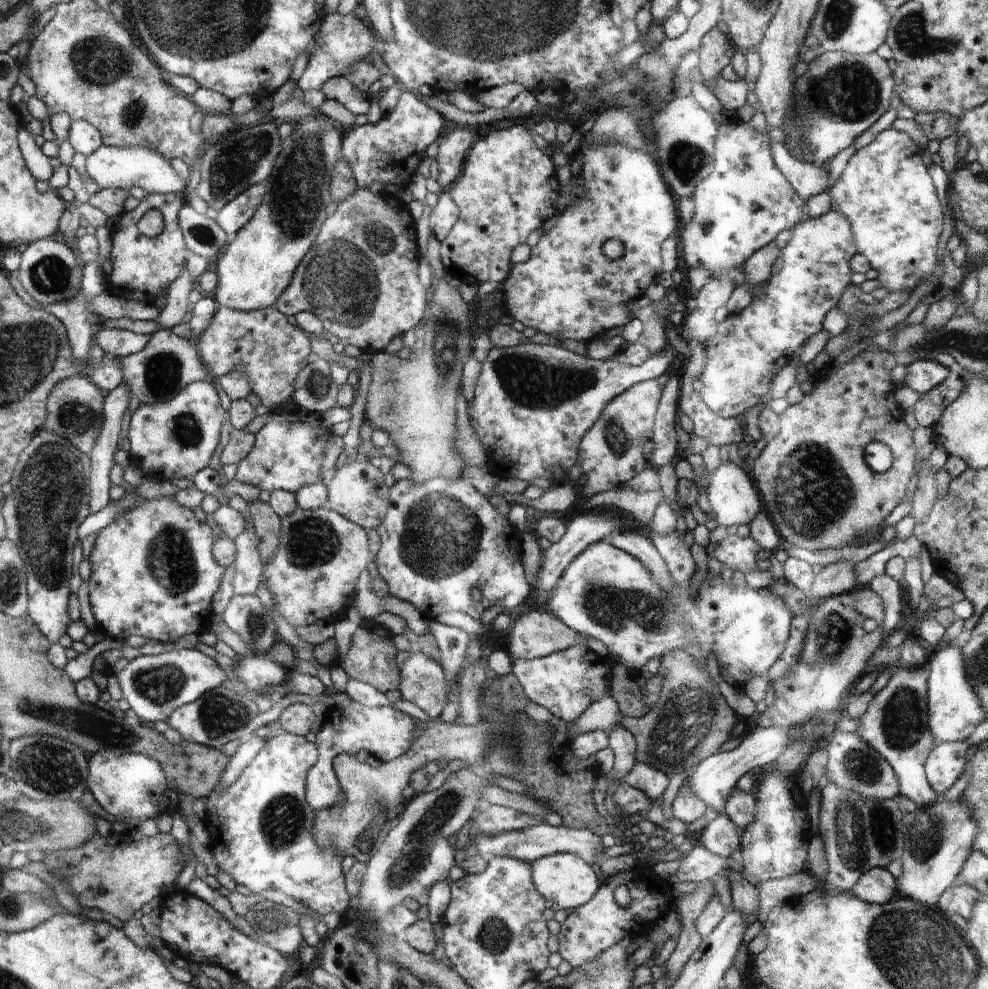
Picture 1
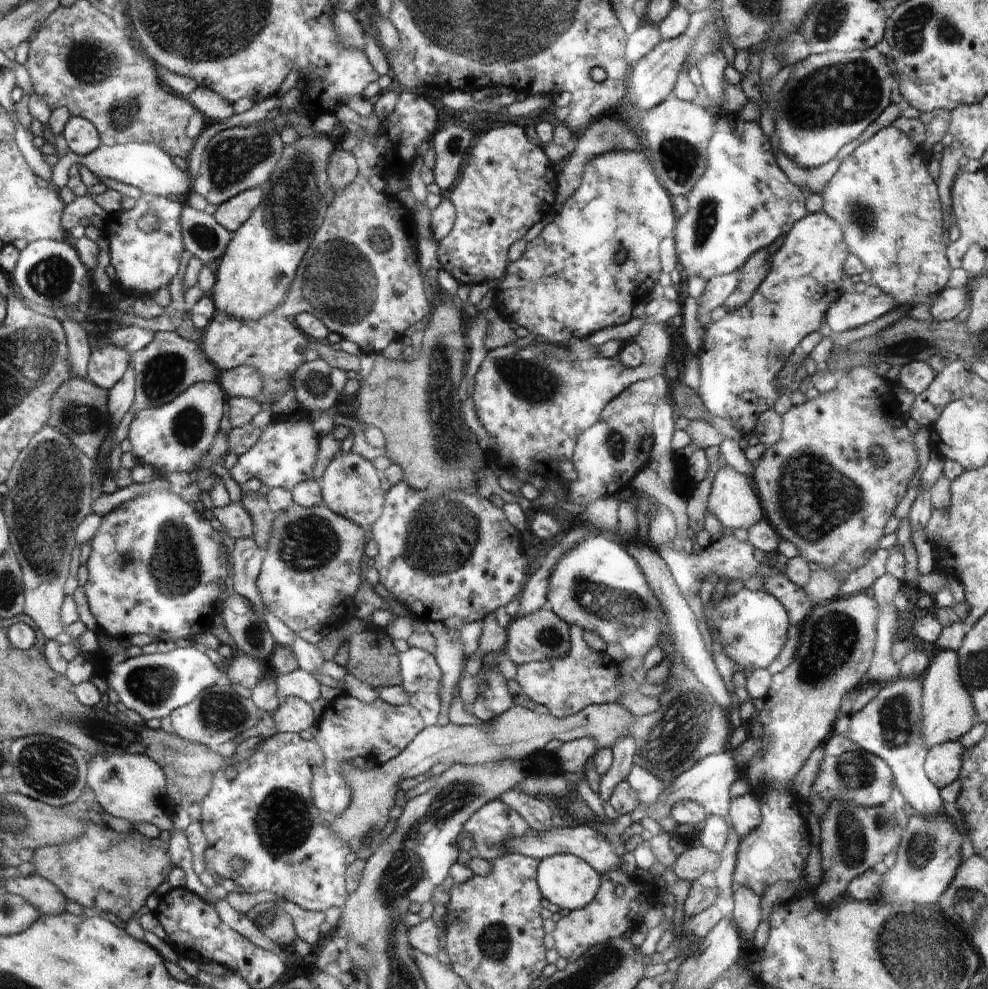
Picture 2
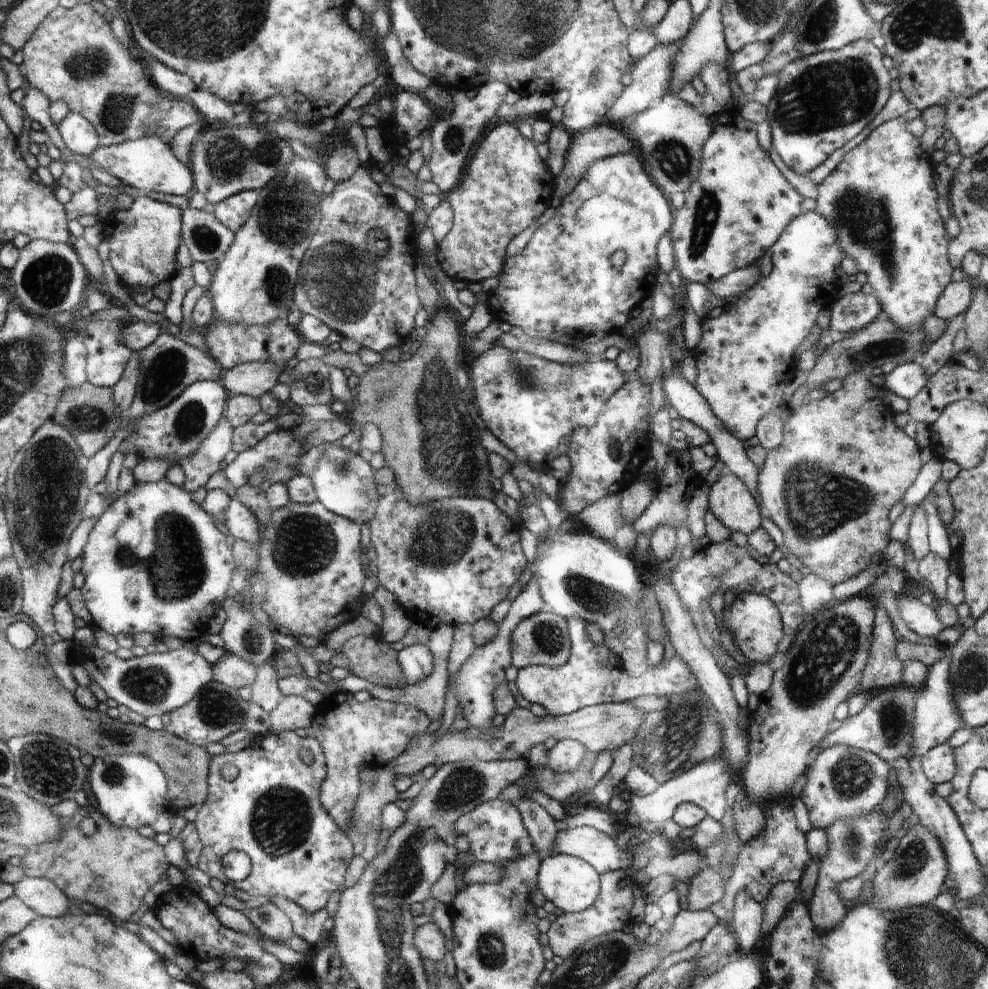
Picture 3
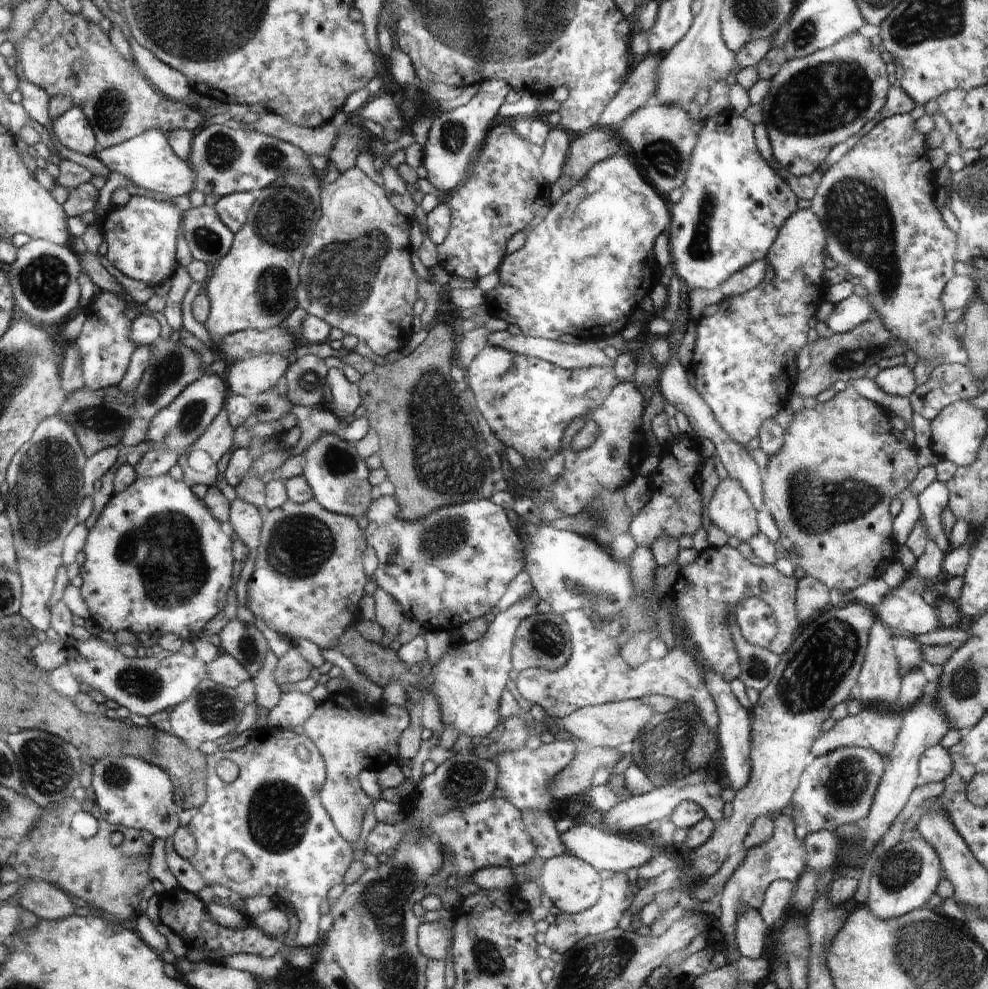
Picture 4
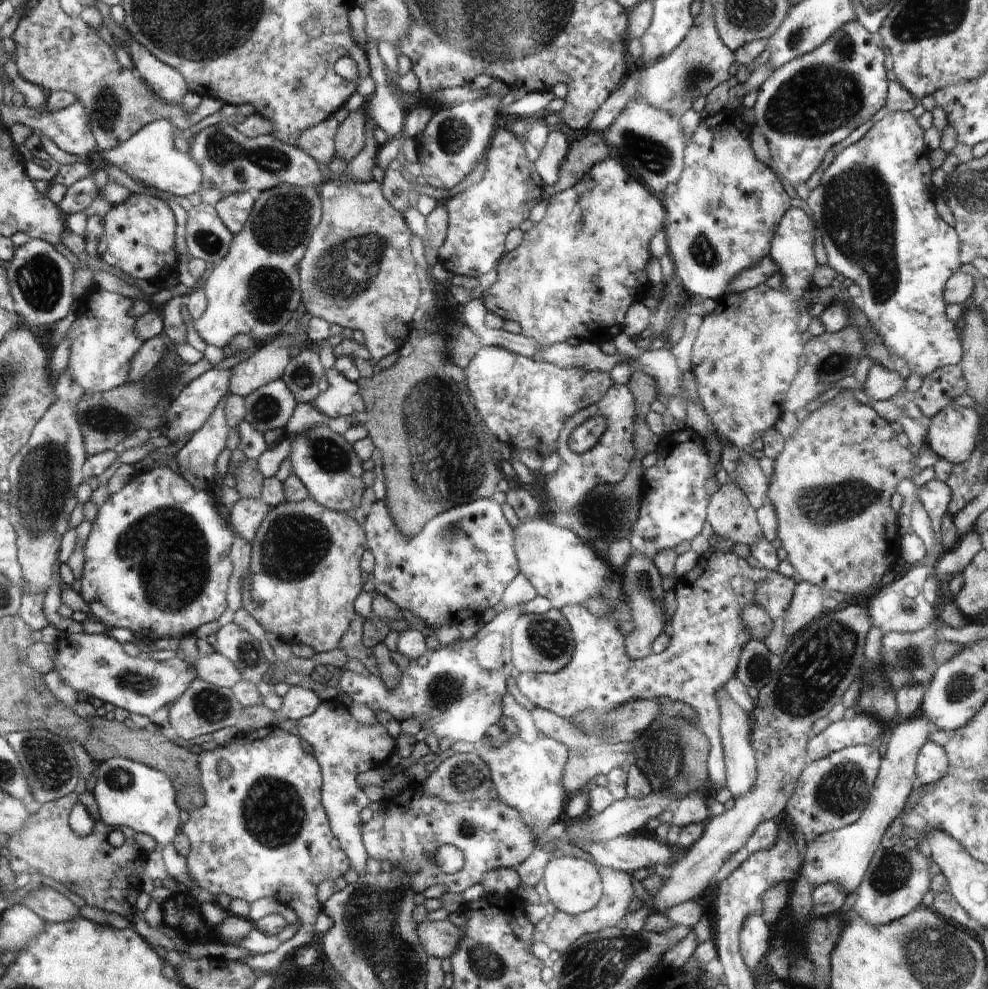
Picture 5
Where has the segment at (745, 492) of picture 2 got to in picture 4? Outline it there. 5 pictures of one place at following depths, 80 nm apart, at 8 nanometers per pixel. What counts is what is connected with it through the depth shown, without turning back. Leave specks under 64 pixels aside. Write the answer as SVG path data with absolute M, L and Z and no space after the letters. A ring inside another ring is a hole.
M733 478L719 482L713 498L708 504L708 518L712 524L741 542L748 542L758 533L756 506L747 491Z

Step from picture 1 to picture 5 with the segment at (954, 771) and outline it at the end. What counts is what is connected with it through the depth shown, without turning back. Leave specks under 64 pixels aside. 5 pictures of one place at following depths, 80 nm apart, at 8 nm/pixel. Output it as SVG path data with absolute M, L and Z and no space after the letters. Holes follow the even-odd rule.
M928 741L917 757L916 786L933 785L947 776L950 770L950 756L946 747Z

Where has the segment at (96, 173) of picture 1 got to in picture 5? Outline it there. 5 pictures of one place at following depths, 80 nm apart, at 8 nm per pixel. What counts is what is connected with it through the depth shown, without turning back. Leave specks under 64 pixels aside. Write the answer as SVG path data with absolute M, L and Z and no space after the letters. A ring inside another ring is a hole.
M218 111L210 116L206 115L204 122L200 122L200 126L192 126L192 128L182 131L169 120L152 121L150 125L144 125L130 140L122 142L114 149L105 150L102 153L102 158L108 162L108 166L113 164L116 168L124 170L133 180L147 188L168 192L168 194L173 194L176 199L180 196L188 196L188 194L202 189L203 171L190 154L178 149L174 144L174 138L176 135L182 135L182 137L192 140L204 128L223 120L224 118Z

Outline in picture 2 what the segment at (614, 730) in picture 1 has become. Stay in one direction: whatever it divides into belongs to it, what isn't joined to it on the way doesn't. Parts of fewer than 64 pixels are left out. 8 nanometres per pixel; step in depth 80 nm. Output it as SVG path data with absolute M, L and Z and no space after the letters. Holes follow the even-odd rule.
M631 735L616 741L612 746L613 763L605 775L602 776L598 792L603 801L609 800L620 782L627 781L628 775L635 765L636 747L635 739Z

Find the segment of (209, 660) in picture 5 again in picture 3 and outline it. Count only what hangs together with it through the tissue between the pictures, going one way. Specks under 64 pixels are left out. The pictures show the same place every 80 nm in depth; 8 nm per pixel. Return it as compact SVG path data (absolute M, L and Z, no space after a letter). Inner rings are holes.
M228 652L217 660L213 670L214 680L233 689L251 687L257 675L257 667Z

